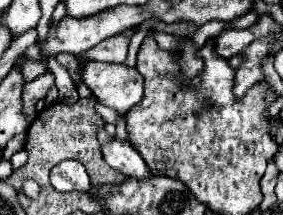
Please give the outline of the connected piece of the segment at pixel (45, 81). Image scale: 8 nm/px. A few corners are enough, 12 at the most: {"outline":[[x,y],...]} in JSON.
{"outline":[[53,74],[39,76],[23,88],[23,114],[33,118],[39,98],[55,82]]}

